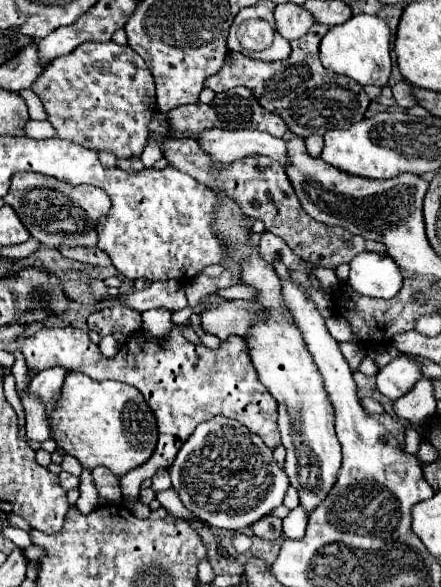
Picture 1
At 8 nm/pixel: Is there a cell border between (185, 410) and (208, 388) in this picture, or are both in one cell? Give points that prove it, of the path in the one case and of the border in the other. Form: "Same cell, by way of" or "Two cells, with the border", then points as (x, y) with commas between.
Same cell, by way of (187, 399)

